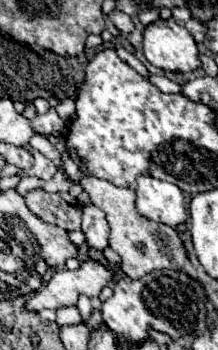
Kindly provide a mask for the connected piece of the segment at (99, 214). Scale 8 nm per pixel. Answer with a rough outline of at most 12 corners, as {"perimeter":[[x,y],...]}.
{"perimeter":[[84,206],[82,232],[96,250],[108,246],[110,228],[96,206]]}

